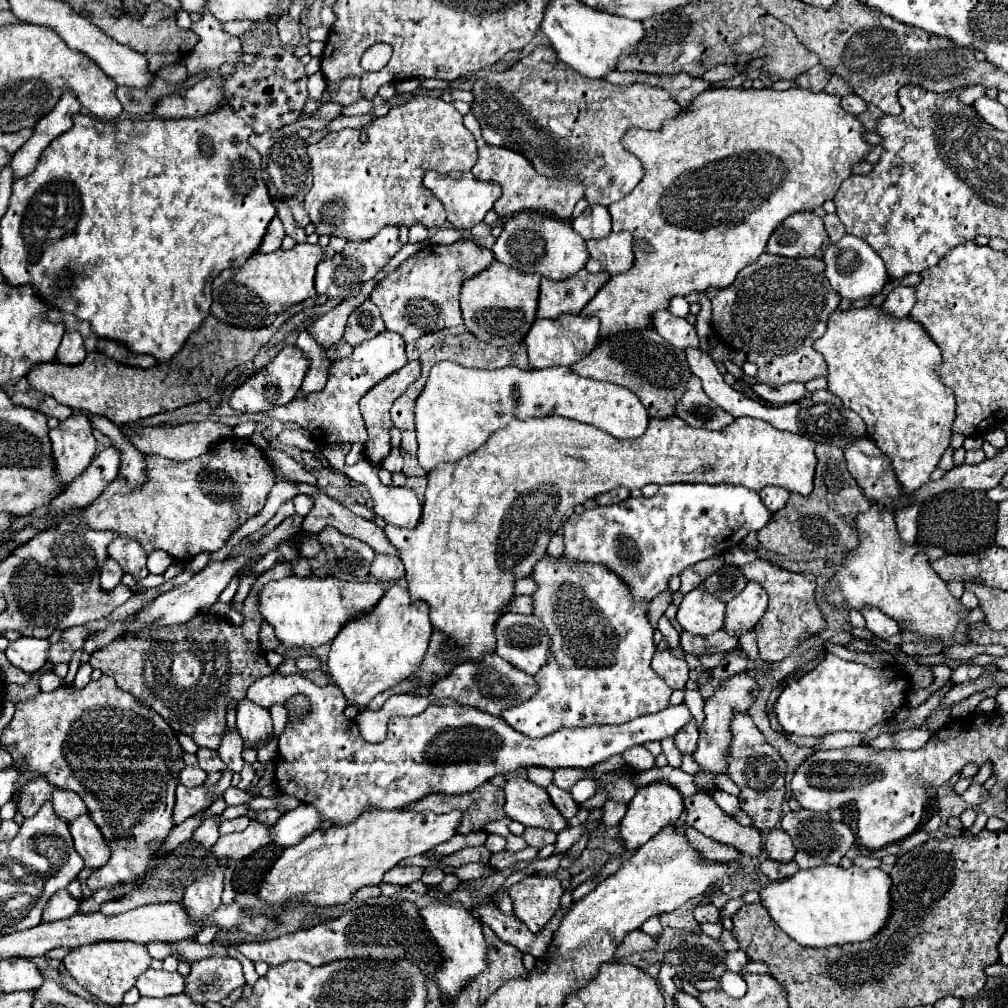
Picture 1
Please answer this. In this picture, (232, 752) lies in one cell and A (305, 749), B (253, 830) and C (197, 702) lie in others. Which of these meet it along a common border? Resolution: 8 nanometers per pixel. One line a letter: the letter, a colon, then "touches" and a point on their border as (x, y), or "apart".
A: apart
B: apart
C: touches (220, 737)

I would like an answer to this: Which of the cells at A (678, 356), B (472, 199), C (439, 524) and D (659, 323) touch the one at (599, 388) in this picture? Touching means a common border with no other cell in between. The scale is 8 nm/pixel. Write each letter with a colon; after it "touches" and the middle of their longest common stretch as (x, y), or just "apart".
A: touches (616, 384)
B: apart
C: touches (540, 417)
D: apart

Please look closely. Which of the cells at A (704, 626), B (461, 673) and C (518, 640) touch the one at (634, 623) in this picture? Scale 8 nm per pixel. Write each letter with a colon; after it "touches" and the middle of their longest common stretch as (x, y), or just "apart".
A: apart
B: touches (523, 700)
C: touches (546, 636)

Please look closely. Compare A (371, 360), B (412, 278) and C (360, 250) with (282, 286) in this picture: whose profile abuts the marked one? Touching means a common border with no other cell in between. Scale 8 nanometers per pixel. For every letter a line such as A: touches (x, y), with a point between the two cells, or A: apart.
A: apart
B: apart
C: touches (314, 275)

